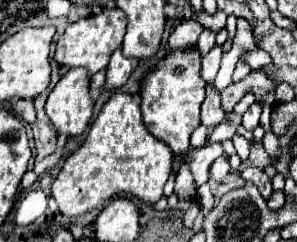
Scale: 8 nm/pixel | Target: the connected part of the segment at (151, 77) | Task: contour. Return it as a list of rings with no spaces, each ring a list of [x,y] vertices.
[[[197,49],[173,51],[159,65],[149,71],[141,89],[143,121],[151,135],[167,143],[173,155],[185,155],[189,151],[189,137],[199,127],[199,111],[205,99],[205,81],[199,75],[201,55]]]

